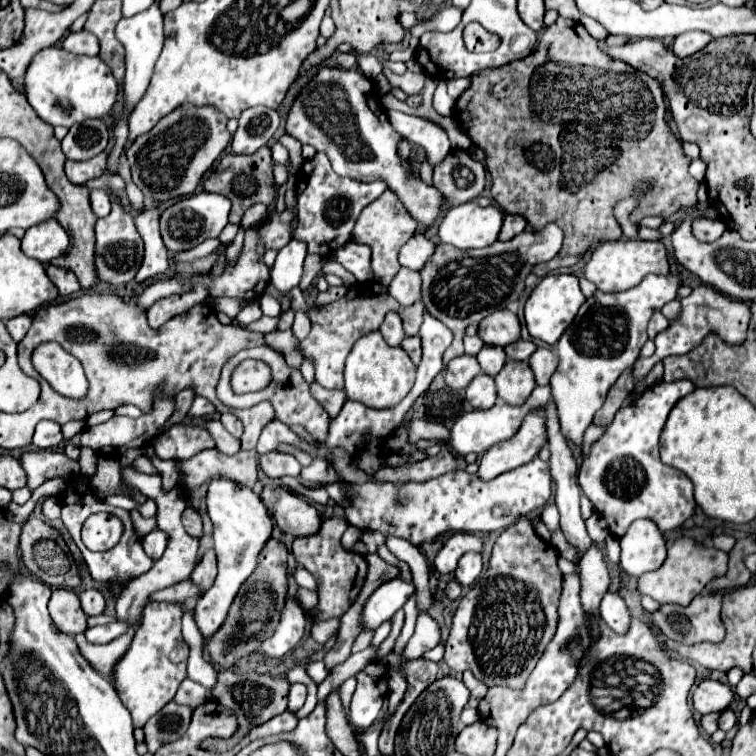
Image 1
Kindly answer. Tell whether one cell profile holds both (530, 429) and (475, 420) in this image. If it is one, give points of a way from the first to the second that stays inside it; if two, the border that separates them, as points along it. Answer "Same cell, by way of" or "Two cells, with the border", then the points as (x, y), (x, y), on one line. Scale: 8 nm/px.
Two cells, with the border (482, 454), (490, 447), (502, 441), (510, 440), (518, 432), (524, 417), (531, 410), (545, 408)

